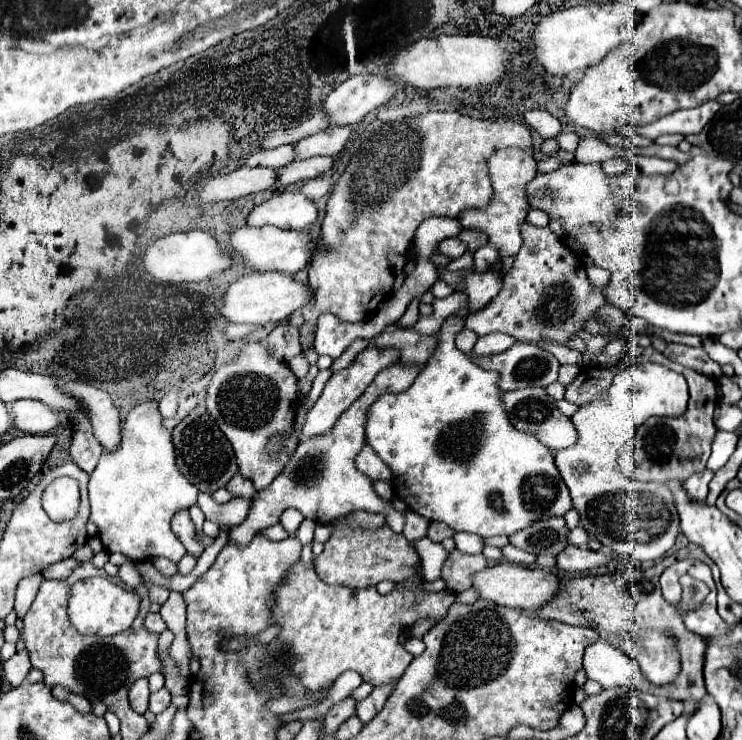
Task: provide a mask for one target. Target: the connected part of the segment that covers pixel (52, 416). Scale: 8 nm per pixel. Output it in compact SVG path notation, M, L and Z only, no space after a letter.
M13 401L7 403L7 411L13 417L13 425L31 435L45 435L51 433L59 423L61 417L53 409L49 409L41 401Z

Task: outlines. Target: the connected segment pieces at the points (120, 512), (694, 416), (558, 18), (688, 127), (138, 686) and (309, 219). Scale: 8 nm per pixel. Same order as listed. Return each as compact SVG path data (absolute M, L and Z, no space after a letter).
M157 401L139 403L129 411L121 423L121 445L113 451L103 451L99 465L89 479L89 503L91 521L101 533L101 541L107 553L123 553L133 561L147 561L149 557L167 557L177 563L187 551L179 537L171 531L171 517L179 509L189 509L197 503L197 489L191 485L175 467L175 447L171 441L171 431L163 425Z
M659 355L659 363L681 373L687 379L689 395L691 395L689 407L683 415L671 417L669 421L661 421L661 425L649 427L649 433L645 439L629 441L623 447L623 451L619 453L619 465L627 477L633 477L637 481L665 483L669 479L677 479L677 481L685 483L693 473L701 473L705 469L709 453L711 453L711 441L715 435L713 411L715 411L717 399L719 399L717 381L713 377L707 377L703 373L697 373L683 365L677 365L663 355Z
M605 3L569 7L541 17L533 29L535 61L553 77L569 75L571 71L585 71L599 63L611 49L627 41L639 21L641 13L627 3Z
M707 101L701 107L695 109L683 109L683 111L675 111L659 121L653 121L651 125L643 125L643 127L631 127L635 135L647 137L647 139L655 139L659 135L665 133L681 133L681 135L693 135L699 133L709 121L711 117L721 109L721 105L717 101Z
M141 677L139 681L135 681L129 689L129 703L137 713L145 713L147 711L147 703L149 703L149 687L147 687L147 679Z
M287 191L257 205L247 217L247 225L249 227L275 225L279 229L303 231L311 223L315 223L315 219L317 219L315 203L303 197L301 193Z

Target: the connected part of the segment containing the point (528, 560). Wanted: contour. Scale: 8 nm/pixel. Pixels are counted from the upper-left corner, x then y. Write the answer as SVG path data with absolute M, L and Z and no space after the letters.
M505 545L505 547L503 547L503 559L511 561L511 563L525 565L525 567L529 567L529 565L535 563L535 555L527 553L527 551L521 551L521 549L513 547L513 545Z

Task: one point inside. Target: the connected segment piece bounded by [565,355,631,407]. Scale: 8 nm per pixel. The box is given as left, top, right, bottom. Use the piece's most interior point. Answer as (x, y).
(592, 383)

